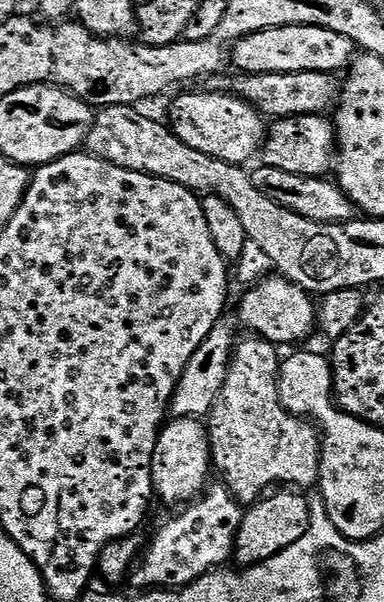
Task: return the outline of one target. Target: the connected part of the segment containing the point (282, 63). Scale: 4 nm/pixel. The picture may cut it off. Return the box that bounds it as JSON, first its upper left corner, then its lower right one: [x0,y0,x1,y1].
[230,27,353,75]

